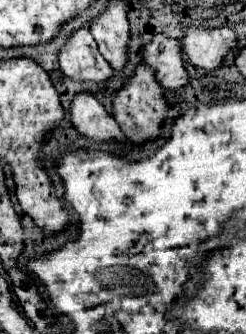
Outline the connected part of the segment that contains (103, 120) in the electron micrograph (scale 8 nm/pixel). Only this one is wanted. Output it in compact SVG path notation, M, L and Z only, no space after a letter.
M76 94L70 106L72 124L82 134L96 142L126 142L120 126L92 94Z

